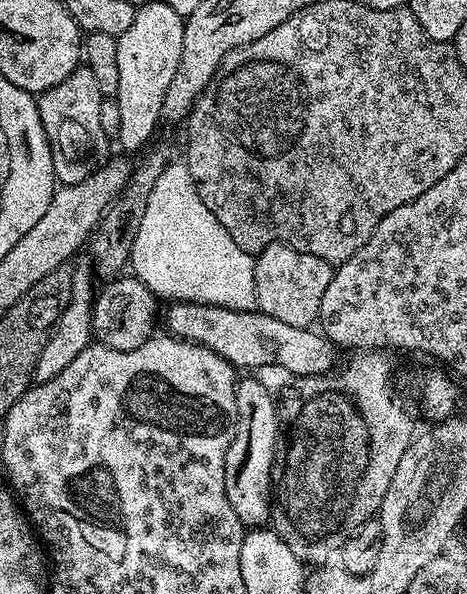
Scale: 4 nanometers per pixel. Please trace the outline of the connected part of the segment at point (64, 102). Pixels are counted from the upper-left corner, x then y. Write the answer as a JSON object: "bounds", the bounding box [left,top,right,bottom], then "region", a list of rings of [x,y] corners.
{"bounds":[36,64,110,185],"region":[[[81,64],[73,73],[66,75],[58,87],[50,87],[45,93],[39,94],[36,106],[53,157],[53,175],[60,185],[82,183],[82,179],[109,160],[110,138],[102,131],[101,100],[94,71],[90,71],[86,64]]]}

